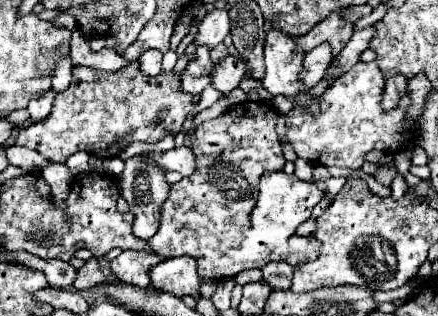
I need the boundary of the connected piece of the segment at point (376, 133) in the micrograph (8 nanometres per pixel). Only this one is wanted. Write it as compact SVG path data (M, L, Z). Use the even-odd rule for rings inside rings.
M359 62L347 74L339 76L333 86L319 98L321 114L315 118L309 112L301 112L297 104L287 114L287 138L293 144L299 158L307 162L319 162L323 166L339 168L361 168L365 154L371 150L398 152L401 146L410 144L411 130L405 122L407 98L401 104L385 112L381 108L381 96L385 88L385 78L375 62Z

